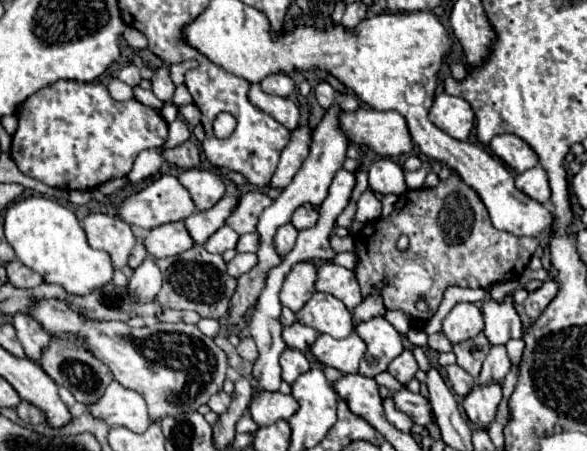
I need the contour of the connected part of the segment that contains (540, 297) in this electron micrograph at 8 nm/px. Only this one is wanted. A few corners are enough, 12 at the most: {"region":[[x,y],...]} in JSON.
{"region":[[545,280],[539,290],[529,292],[525,312],[531,320],[557,296],[559,284]]}

